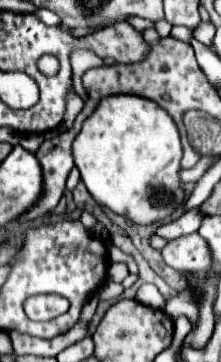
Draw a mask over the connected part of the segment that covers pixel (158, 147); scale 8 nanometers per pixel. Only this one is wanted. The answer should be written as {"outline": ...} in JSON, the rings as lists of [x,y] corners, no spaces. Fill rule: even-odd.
{"outline":[[[134,95],[104,97],[84,121],[72,143],[80,177],[96,203],[126,215],[134,223],[154,223],[174,215],[184,205],[180,187],[180,133],[172,117],[154,101]]]}

